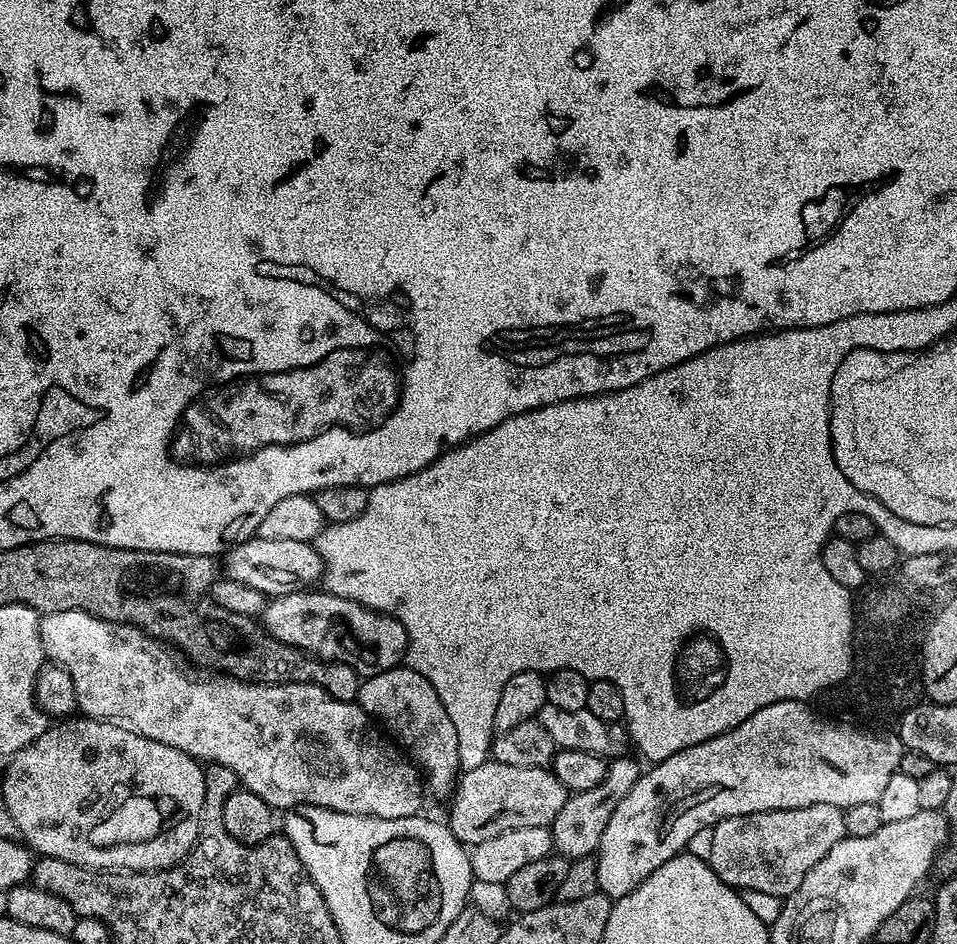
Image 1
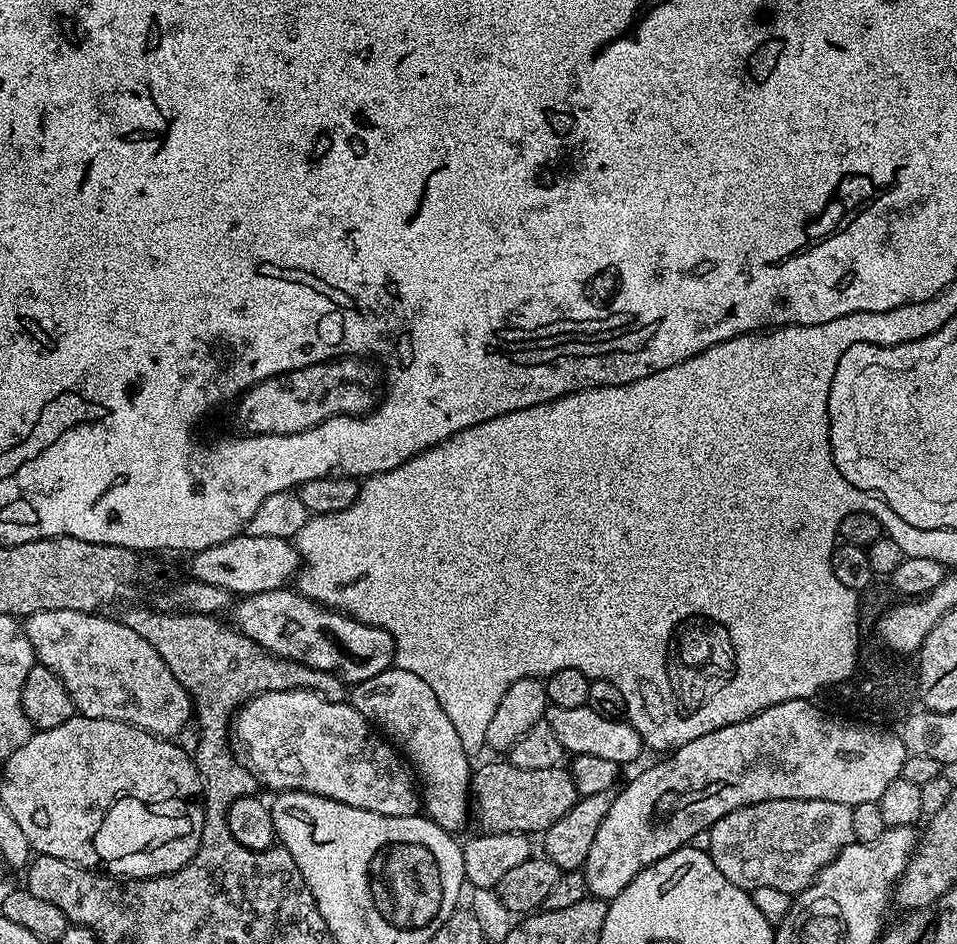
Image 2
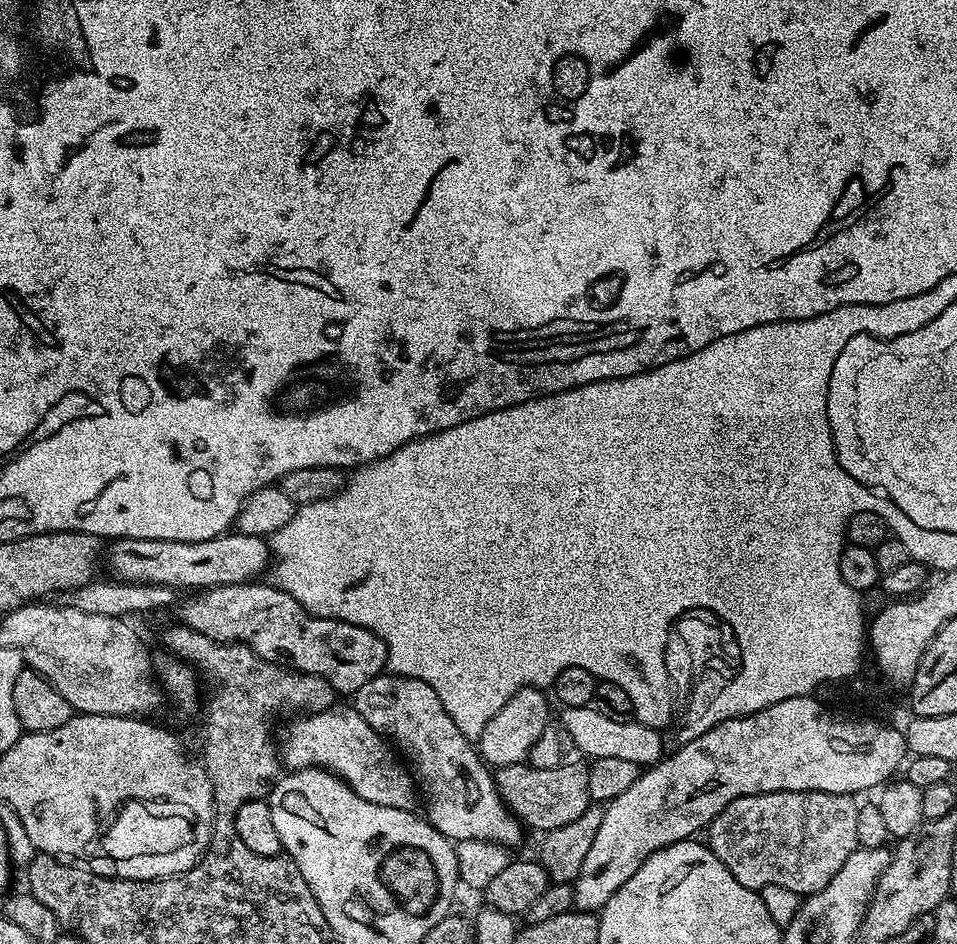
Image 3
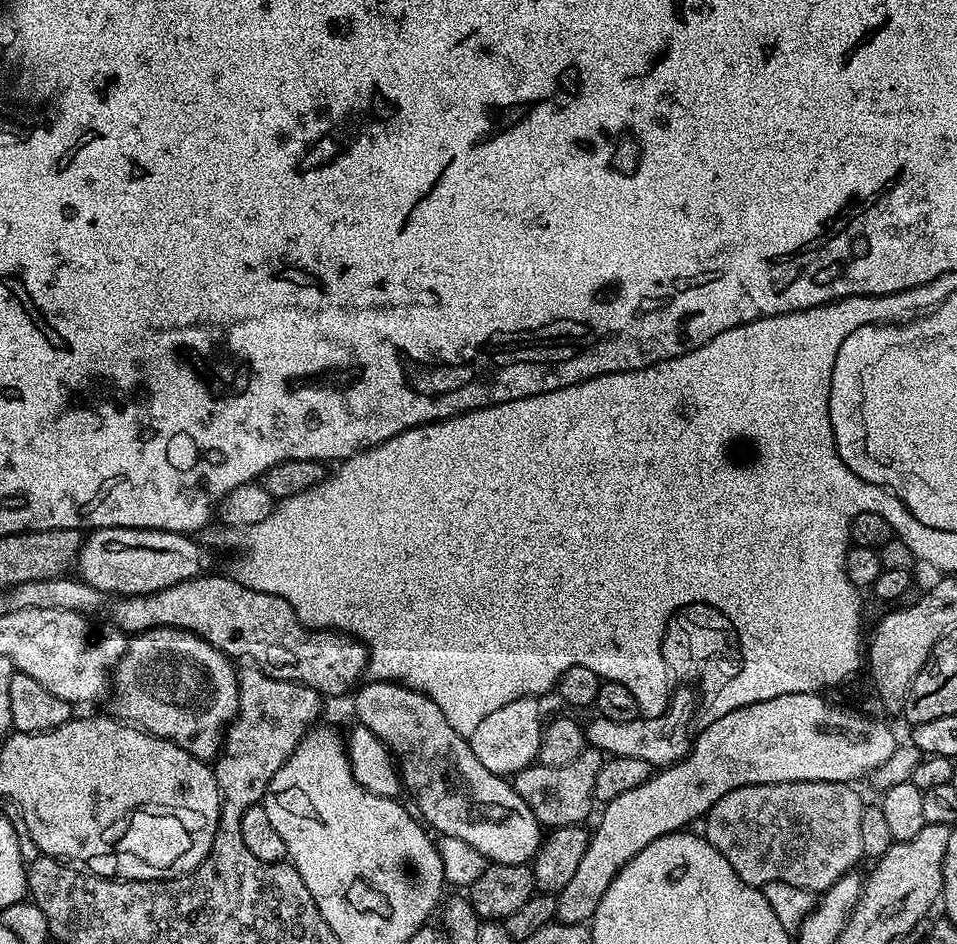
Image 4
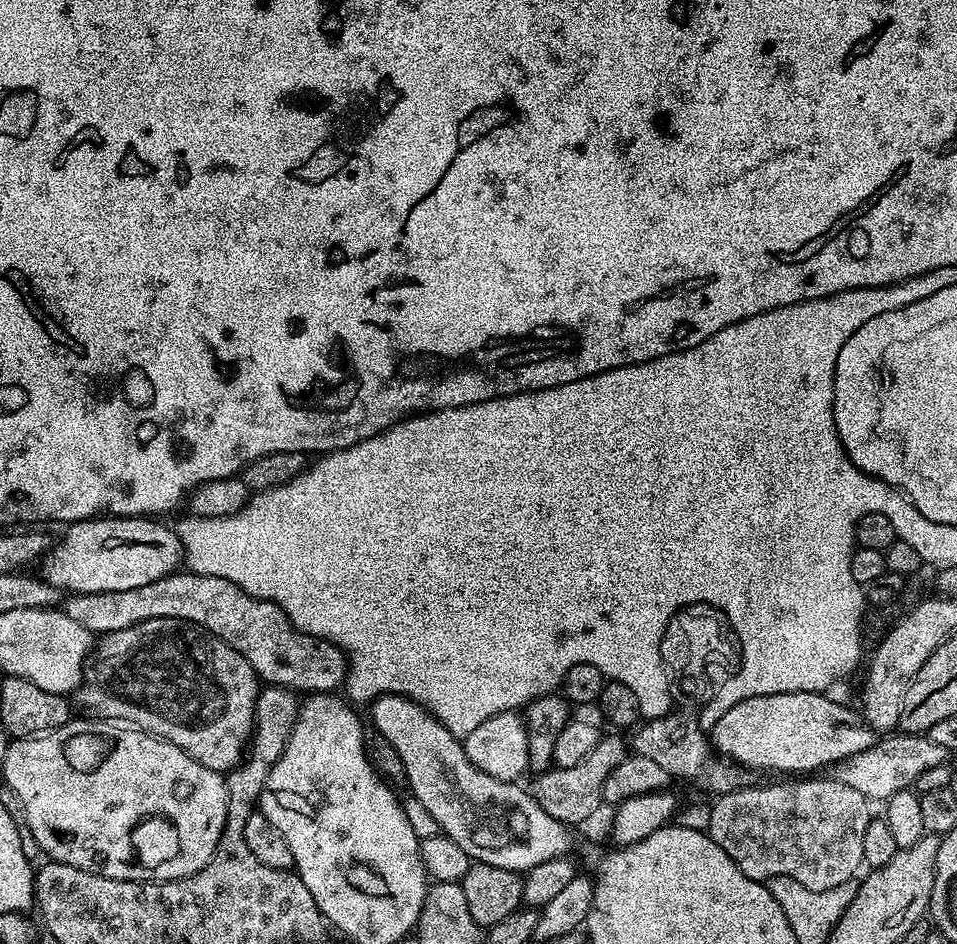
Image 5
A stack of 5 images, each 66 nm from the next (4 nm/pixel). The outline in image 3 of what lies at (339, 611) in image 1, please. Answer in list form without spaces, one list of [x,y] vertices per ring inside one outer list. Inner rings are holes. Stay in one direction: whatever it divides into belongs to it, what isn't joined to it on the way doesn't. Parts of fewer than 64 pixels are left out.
[[[249,582],[247,584],[231,584],[230,586],[218,586],[217,588],[205,588],[193,591],[179,601],[179,623],[186,628],[192,628],[198,634],[206,634],[206,638],[217,640],[219,644],[244,644],[254,654],[258,654],[271,664],[280,664],[283,668],[302,674],[314,674],[318,678],[326,678],[330,686],[341,696],[351,697],[370,678],[381,675],[388,667],[388,651],[382,642],[370,630],[362,626],[354,626],[350,622],[341,620],[327,620],[311,616],[307,610],[290,594],[286,594],[281,588],[265,582]]]

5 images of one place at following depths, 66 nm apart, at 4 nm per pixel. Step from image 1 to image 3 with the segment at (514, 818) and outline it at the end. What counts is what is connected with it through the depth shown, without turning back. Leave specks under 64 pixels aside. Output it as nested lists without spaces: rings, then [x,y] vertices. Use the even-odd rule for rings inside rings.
[[[527,762],[495,769],[498,794],[525,829],[537,828],[537,833],[543,834],[574,822],[589,808],[588,769],[583,763],[572,763],[566,762],[554,770],[538,770]]]

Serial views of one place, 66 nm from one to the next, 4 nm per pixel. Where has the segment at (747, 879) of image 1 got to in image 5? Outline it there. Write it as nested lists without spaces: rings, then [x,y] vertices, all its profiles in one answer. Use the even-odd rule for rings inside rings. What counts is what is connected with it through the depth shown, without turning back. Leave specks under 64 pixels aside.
[[[788,778],[785,784],[757,783],[736,792],[719,793],[710,804],[709,838],[718,842],[718,846],[734,858],[738,870],[751,880],[766,882],[770,878],[785,876],[794,878],[794,882],[802,882],[806,890],[815,892],[842,886],[842,882],[853,879],[857,875],[855,872],[864,864],[862,838],[874,812],[868,809],[871,808],[870,801],[858,794],[854,786],[846,786],[846,782],[831,778],[816,779],[820,778]]]

